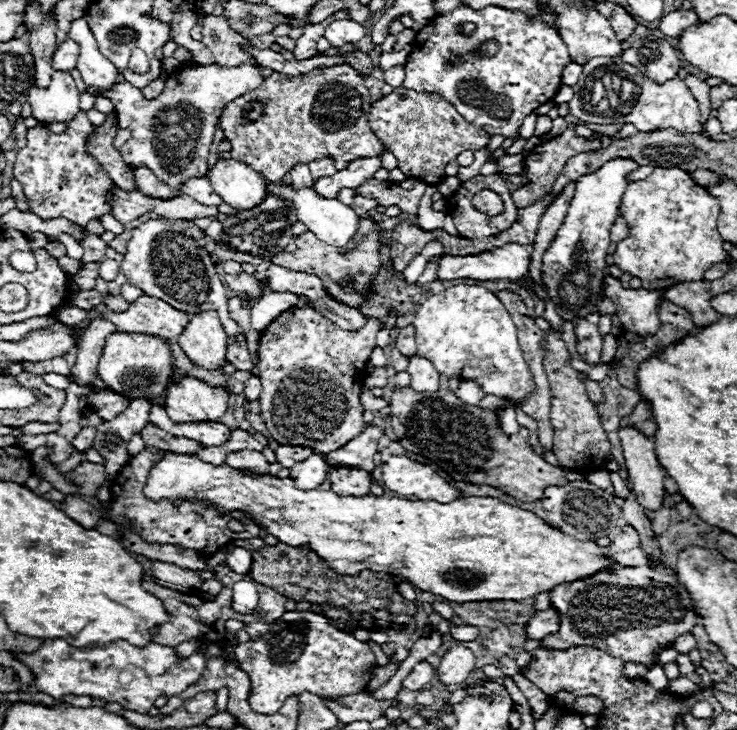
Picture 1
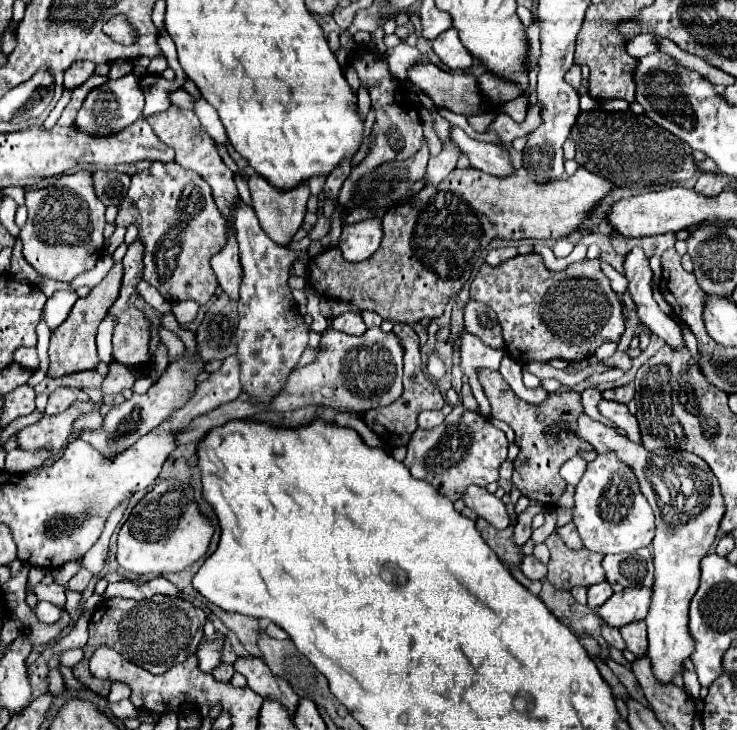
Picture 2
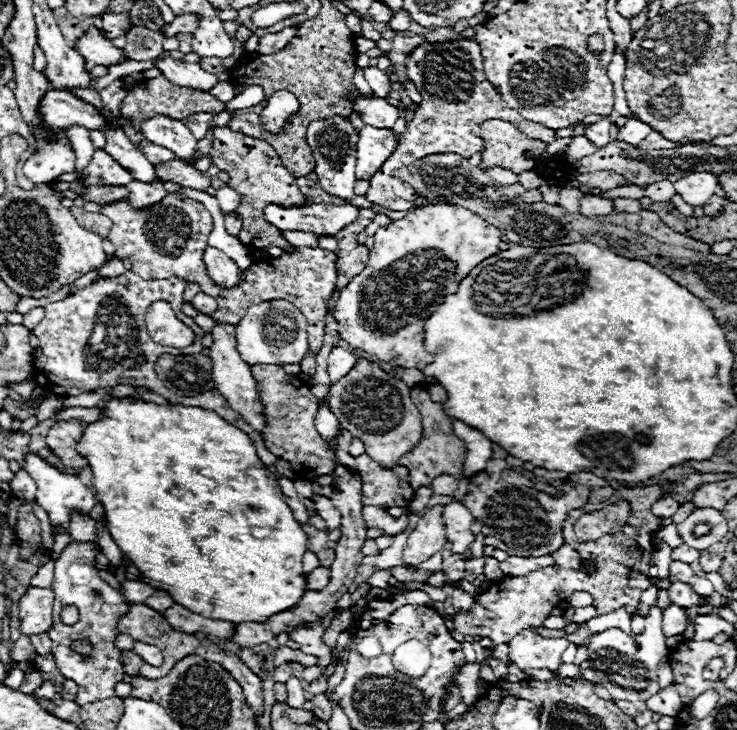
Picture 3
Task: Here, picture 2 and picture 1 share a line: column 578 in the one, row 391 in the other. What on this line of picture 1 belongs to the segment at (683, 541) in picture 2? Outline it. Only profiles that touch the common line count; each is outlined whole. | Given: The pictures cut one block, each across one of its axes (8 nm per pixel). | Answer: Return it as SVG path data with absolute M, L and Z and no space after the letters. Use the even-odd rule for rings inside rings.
M410 358L408 360L408 374L412 378L410 386L416 392L438 392L440 388L440 374L434 370L434 366L426 358Z

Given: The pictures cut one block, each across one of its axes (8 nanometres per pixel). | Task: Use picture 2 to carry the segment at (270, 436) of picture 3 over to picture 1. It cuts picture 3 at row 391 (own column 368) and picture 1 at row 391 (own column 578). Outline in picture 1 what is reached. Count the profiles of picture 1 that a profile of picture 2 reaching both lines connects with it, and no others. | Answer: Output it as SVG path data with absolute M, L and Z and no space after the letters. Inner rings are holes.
M184 376L166 394L166 414L174 424L218 422L226 412L228 392L212 388L198 378Z

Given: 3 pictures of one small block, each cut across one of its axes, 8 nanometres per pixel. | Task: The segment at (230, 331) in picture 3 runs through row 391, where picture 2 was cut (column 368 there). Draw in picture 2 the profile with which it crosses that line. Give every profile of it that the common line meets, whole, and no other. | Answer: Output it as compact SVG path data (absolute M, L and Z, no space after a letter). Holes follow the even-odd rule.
M368 218L356 224L346 224L340 236L340 250L348 262L362 262L372 256L382 240L382 220Z

